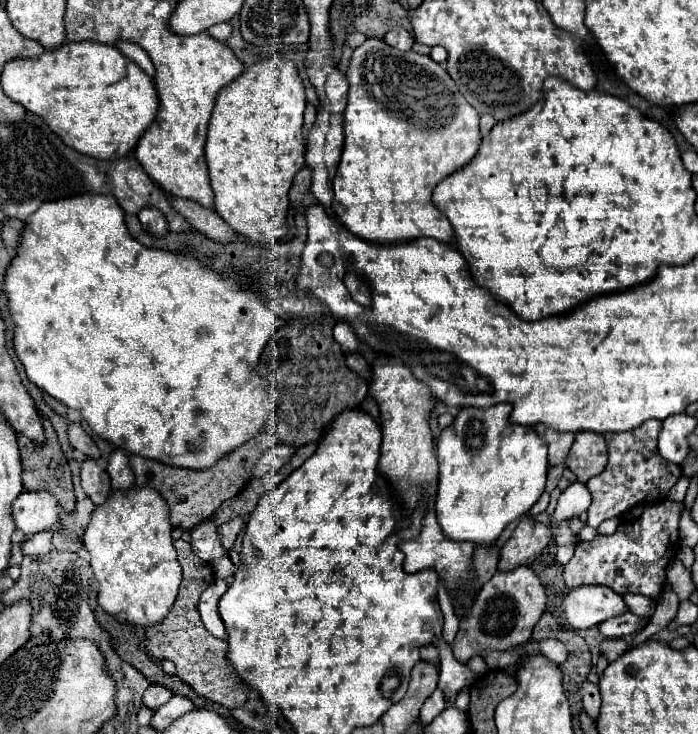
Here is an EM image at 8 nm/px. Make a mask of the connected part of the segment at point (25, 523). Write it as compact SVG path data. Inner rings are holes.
M23 491L13 503L13 519L17 529L31 537L59 521L59 503L49 491Z

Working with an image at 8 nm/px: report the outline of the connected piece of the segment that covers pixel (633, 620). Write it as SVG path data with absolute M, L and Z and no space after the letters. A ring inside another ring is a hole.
M627 611L627 613L621 613L621 615L613 617L613 619L603 621L599 625L599 633L603 637L607 637L607 639L617 639L617 637L625 637L625 635L641 629L645 623L647 623L647 619L637 617L637 615Z

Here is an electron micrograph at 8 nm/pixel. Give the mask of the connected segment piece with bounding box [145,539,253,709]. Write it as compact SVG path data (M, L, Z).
M183 539L175 541L175 549L179 555L179 563L183 567L183 581L179 585L177 601L169 609L167 617L161 623L155 623L151 627L145 627L145 641L147 641L147 653L155 659L171 659L177 667L177 675L195 689L197 695L219 703L227 709L235 709L245 705L245 701L251 695L251 687L239 679L235 669L227 661L227 641L221 641L209 631L205 631L205 625L201 623L197 603L203 595L203 591L213 583L215 575L209 563L201 561L189 543Z

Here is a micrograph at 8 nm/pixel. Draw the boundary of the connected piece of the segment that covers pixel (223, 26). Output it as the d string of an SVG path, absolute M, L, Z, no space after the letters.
M223 21L223 23L217 23L217 25L213 25L213 27L211 27L207 33L209 33L211 37L219 39L219 41L227 41L227 39L229 39L229 35L233 33L233 27L231 27L231 23Z

